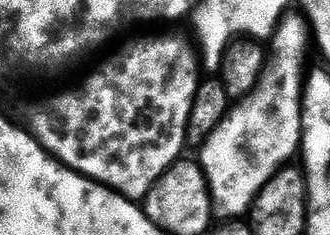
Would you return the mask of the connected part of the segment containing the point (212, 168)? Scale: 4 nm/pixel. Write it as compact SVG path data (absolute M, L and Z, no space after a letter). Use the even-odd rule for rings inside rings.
M300 18L296 22L295 28L282 27L278 34L274 37L273 44L275 44L275 49L269 52L269 63L266 65L265 71L257 85L257 90L250 93L242 102L236 103L233 110L228 111L227 115L224 116L223 121L219 123L218 128L214 128L212 132L206 133L205 139L207 140L203 144L203 149L199 152L199 157L197 157L198 163L201 165L204 174L207 176L207 184L211 188L211 195L213 197L213 208L216 213L224 212L224 217L227 218L239 218L242 214L250 213L255 199L261 194L261 190L267 183L275 177L280 168L290 165L291 160L295 156L295 151L300 151L301 145L303 143L303 98L305 95L305 72L303 76L303 63L307 60L307 36L309 40L309 24L306 19Z

